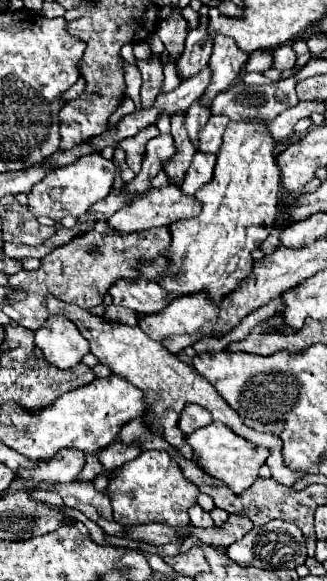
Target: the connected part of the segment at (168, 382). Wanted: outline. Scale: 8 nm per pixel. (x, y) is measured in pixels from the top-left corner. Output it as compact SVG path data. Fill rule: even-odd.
M54 297L46 299L48 311L60 313L64 317L68 317L78 331L90 341L90 353L94 353L98 359L98 363L110 367L110 371L126 381L130 381L134 387L138 387L140 391L144 391L144 401L148 411L144 413L146 421L150 421L150 425L154 425L154 433L162 433L162 437L166 437L166 441L170 445L174 445L174 449L178 449L178 453L182 453L182 457L194 461L194 451L190 449L190 445L186 445L186 437L184 433L178 429L178 417L182 413L182 409L186 407L186 403L198 403L204 405L206 409L210 409L210 413L214 415L214 421L222 421L224 425L232 427L234 433L238 433L240 437L258 443L266 449L270 449L270 457L266 461L266 465L272 471L272 477L286 485L292 487L298 481L298 473L288 469L282 461L282 441L272 435L272 433L258 433L250 427L244 425L244 421L238 417L238 413L218 395L218 391L204 381L204 377L200 377L190 365L182 363L174 353L170 353L162 343L150 339L140 327L126 327L126 325L116 325L116 323L106 323L100 317L90 315L88 311L76 307L76 305L66 305Z

